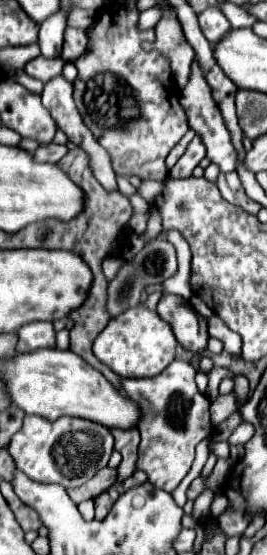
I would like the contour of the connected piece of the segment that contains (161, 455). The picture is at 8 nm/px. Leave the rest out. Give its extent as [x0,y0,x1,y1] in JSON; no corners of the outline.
[123,360,215,492]

